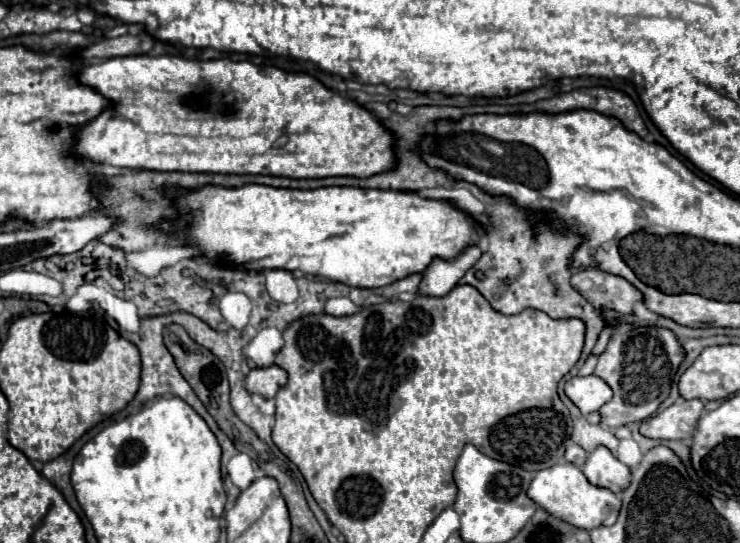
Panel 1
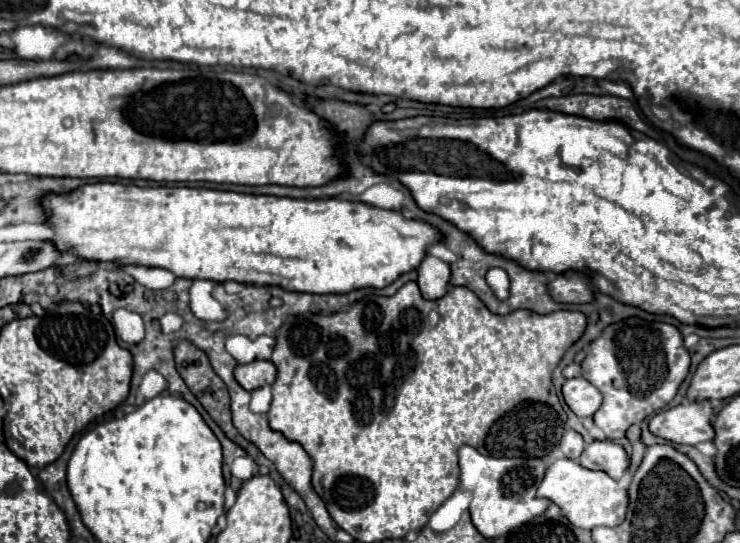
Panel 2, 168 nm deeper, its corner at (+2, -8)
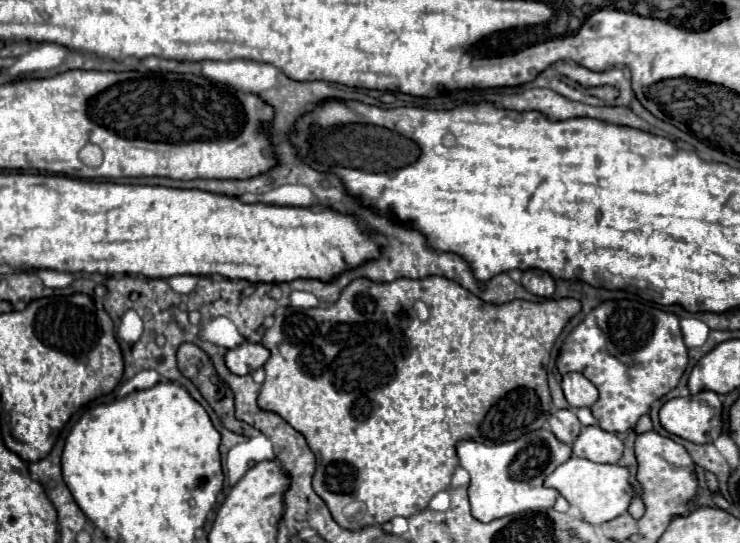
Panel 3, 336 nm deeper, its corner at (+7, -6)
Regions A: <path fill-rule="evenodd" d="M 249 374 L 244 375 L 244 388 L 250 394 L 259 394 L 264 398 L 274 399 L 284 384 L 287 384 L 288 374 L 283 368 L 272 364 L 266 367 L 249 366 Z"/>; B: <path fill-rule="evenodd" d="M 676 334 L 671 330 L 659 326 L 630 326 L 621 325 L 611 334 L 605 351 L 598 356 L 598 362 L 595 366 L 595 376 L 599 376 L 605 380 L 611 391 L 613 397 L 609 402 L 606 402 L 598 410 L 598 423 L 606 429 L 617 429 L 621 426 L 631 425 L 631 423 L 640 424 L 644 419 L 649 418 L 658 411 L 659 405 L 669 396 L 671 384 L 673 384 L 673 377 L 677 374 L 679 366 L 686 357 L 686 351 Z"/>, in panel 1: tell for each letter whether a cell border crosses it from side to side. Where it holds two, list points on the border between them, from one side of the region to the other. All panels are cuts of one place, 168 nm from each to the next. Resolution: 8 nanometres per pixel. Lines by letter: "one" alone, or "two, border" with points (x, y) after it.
A: one
B: one

